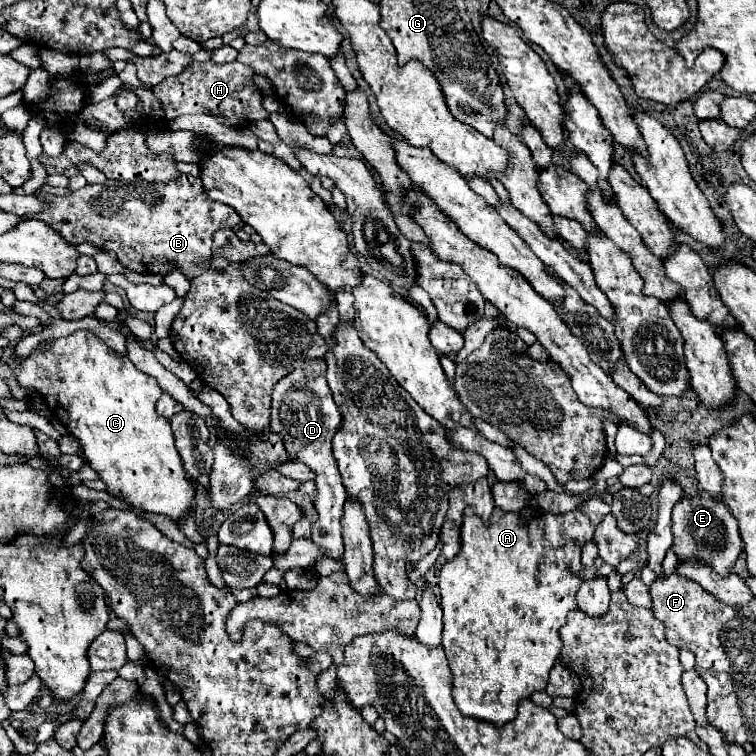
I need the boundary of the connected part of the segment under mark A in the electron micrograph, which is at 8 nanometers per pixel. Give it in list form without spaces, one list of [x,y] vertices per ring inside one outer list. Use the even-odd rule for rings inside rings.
[[[589,498],[585,500],[579,508],[563,514],[549,514],[549,512],[537,512],[529,520],[523,520],[519,512],[505,512],[501,508],[495,508],[489,524],[485,524],[479,516],[473,514],[471,506],[465,508],[463,512],[463,522],[461,522],[461,550],[453,560],[447,560],[441,568],[439,576],[439,588],[441,588],[441,608],[443,608],[443,648],[447,654],[449,670],[453,674],[453,700],[457,708],[461,710],[463,716],[471,716],[477,720],[487,720],[491,724],[503,726],[505,722],[513,720],[517,714],[517,704],[523,698],[529,698],[537,690],[545,690],[549,682],[549,670],[557,662],[557,654],[561,652],[561,638],[559,638],[559,628],[565,624],[567,612],[577,608],[577,590],[583,584],[583,578],[577,574],[583,570],[581,564],[581,548],[593,538],[595,526],[611,512],[611,506],[605,504],[601,498]]]

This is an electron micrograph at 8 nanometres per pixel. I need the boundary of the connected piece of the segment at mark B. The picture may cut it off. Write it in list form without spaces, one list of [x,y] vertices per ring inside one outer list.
[[[179,174],[177,180],[169,180],[169,182],[107,180],[105,184],[85,186],[81,190],[75,190],[71,196],[65,196],[65,198],[43,196],[43,194],[35,194],[35,196],[49,202],[49,210],[37,214],[35,218],[49,224],[71,246],[89,242],[99,250],[115,252],[117,260],[133,272],[149,272],[147,264],[151,262],[149,274],[167,274],[169,268],[179,268],[189,280],[201,276],[207,270],[207,266],[201,266],[201,262],[209,262],[213,234],[223,228],[233,228],[241,222],[239,214],[233,208],[219,202],[209,202],[201,180],[191,174]]]

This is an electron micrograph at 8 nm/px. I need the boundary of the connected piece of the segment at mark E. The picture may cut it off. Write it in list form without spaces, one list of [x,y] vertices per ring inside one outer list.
[[[697,492],[695,496],[683,496],[673,506],[673,552],[679,564],[697,560],[699,564],[711,566],[719,576],[727,578],[733,572],[737,558],[743,552],[743,542],[739,536],[737,520],[723,500],[715,500],[707,492]]]

